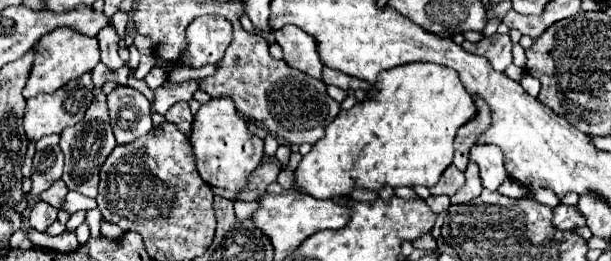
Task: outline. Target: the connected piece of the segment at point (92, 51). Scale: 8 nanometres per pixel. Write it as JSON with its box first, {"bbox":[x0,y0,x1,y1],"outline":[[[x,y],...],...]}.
{"bbox":[22,27,100,99],"outline":[[[70,27],[54,29],[52,33],[46,33],[36,43],[36,59],[34,59],[28,83],[22,89],[22,93],[26,99],[30,99],[38,93],[54,93],[62,85],[66,85],[70,79],[76,79],[82,73],[92,71],[98,61],[100,61],[100,49],[98,49],[96,37],[86,37],[82,33],[72,31]]]}

